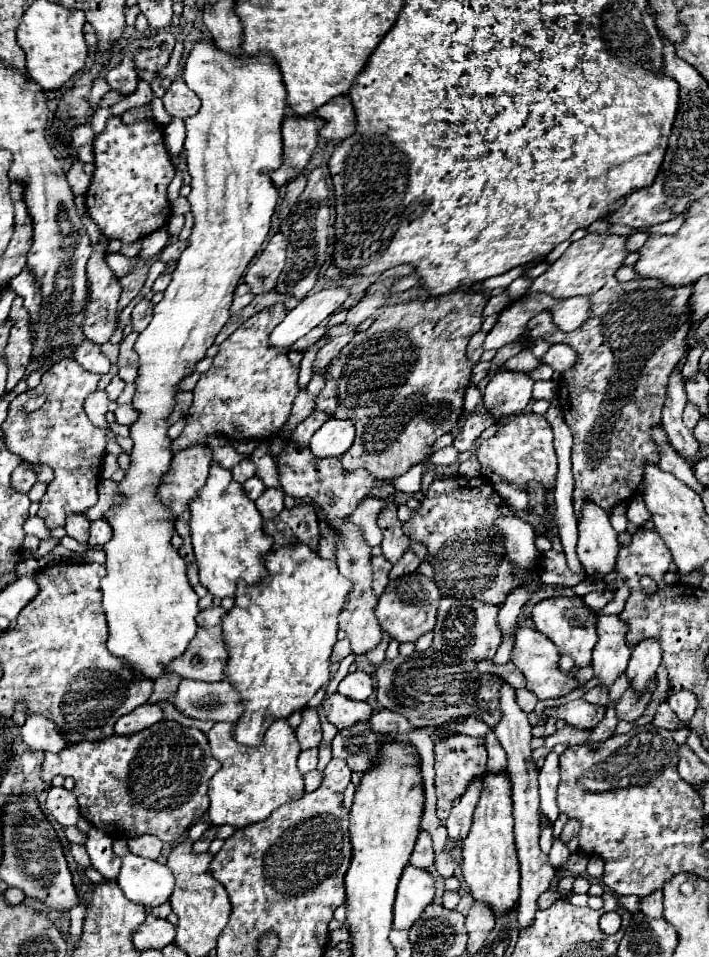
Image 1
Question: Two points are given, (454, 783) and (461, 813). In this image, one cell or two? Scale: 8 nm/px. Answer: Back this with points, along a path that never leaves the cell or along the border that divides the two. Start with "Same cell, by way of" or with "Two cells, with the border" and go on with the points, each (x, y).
Two cells, with the border (444, 822), (447, 820), (454, 802), (463, 795), (467, 785), (475, 777), (482, 777)

